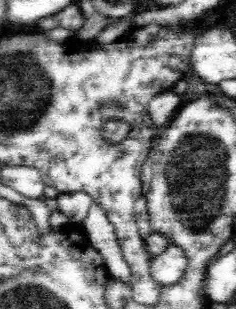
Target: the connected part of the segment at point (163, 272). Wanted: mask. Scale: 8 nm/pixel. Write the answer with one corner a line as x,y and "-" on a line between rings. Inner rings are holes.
170,242
160,255
151,258
149,272
152,279
164,287
176,283
184,275
186,266
184,250

